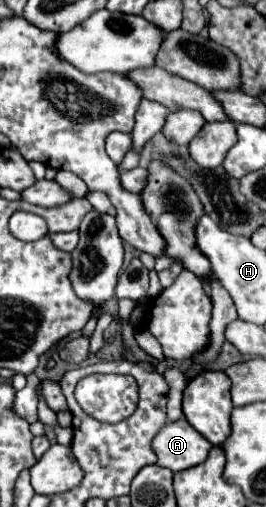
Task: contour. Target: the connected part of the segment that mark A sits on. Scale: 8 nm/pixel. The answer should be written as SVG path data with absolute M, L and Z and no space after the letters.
M185 418L165 424L151 446L157 454L157 464L171 472L201 464L211 450L211 444Z

